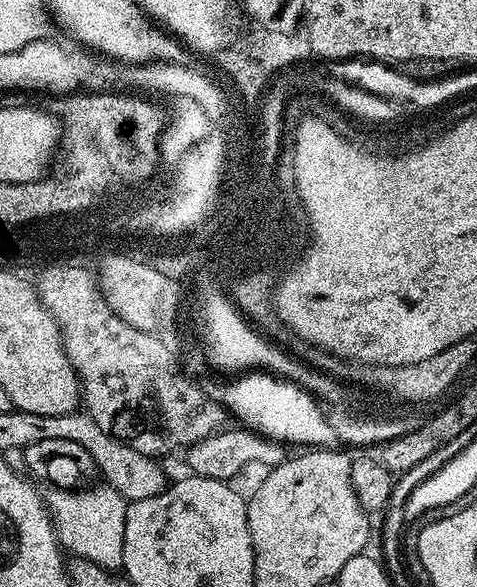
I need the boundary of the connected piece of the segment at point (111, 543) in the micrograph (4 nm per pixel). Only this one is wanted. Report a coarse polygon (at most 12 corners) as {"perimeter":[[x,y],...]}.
{"perimeter":[[103,482],[55,488],[45,503],[60,545],[122,569],[128,501]]}

